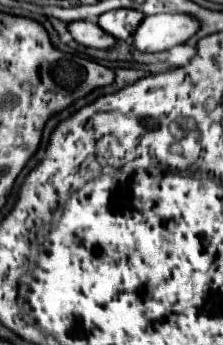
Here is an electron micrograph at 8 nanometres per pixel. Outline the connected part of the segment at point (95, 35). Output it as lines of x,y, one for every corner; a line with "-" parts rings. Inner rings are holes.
77,20
69,24
69,32
73,34
73,38
89,48
99,48
99,50
107,50
115,46
115,38
111,34
105,34
97,22
89,22
89,20

